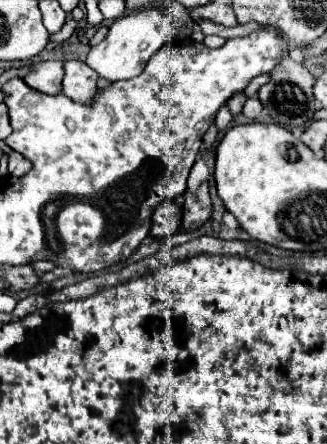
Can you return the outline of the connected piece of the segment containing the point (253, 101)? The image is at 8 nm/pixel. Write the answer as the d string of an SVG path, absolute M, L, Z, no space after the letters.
M249 98L247 102L245 102L245 108L243 108L243 114L247 116L247 118L251 118L251 120L257 120L259 118L259 114L261 114L261 102L257 100L257 98Z

